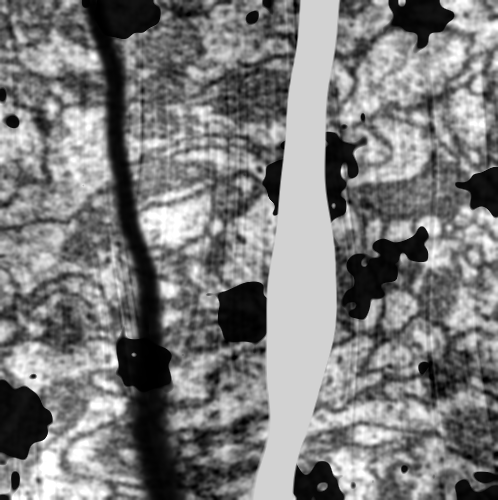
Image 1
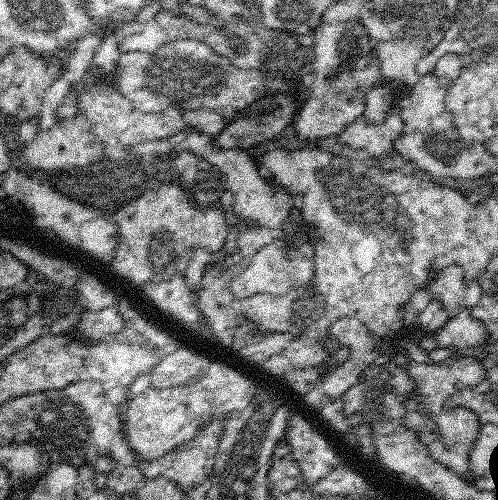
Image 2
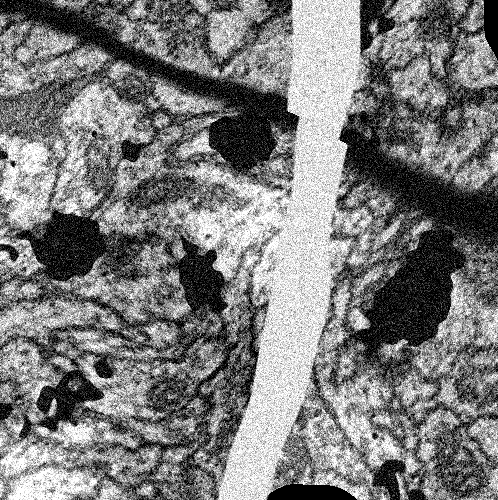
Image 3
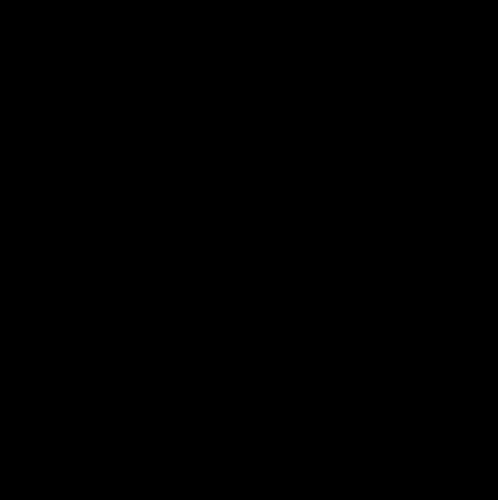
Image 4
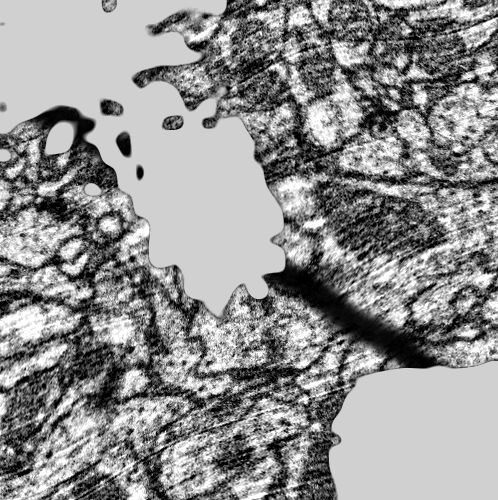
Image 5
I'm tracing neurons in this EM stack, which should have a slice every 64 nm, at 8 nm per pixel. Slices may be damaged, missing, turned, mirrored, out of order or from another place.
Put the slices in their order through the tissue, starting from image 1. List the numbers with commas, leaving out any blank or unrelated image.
1, 3, 5, 2

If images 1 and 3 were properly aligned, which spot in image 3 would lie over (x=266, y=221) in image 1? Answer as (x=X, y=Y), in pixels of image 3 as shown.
(x=104, y=106)

